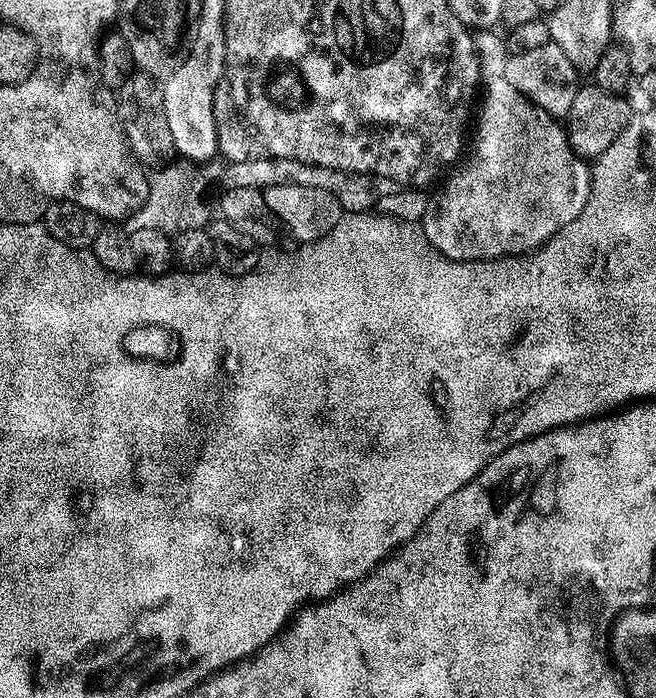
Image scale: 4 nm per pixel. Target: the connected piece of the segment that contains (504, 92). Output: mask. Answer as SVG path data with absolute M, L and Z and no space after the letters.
M502 74L486 80L479 100L480 113L476 116L476 133L472 136L472 153L445 178L444 193L437 200L427 201L422 217L426 238L451 260L467 260L471 256L499 258L535 249L541 243L543 220L548 211L572 192L574 151L568 143L567 131L561 125L559 128L555 119L549 118L521 92L514 90Z

